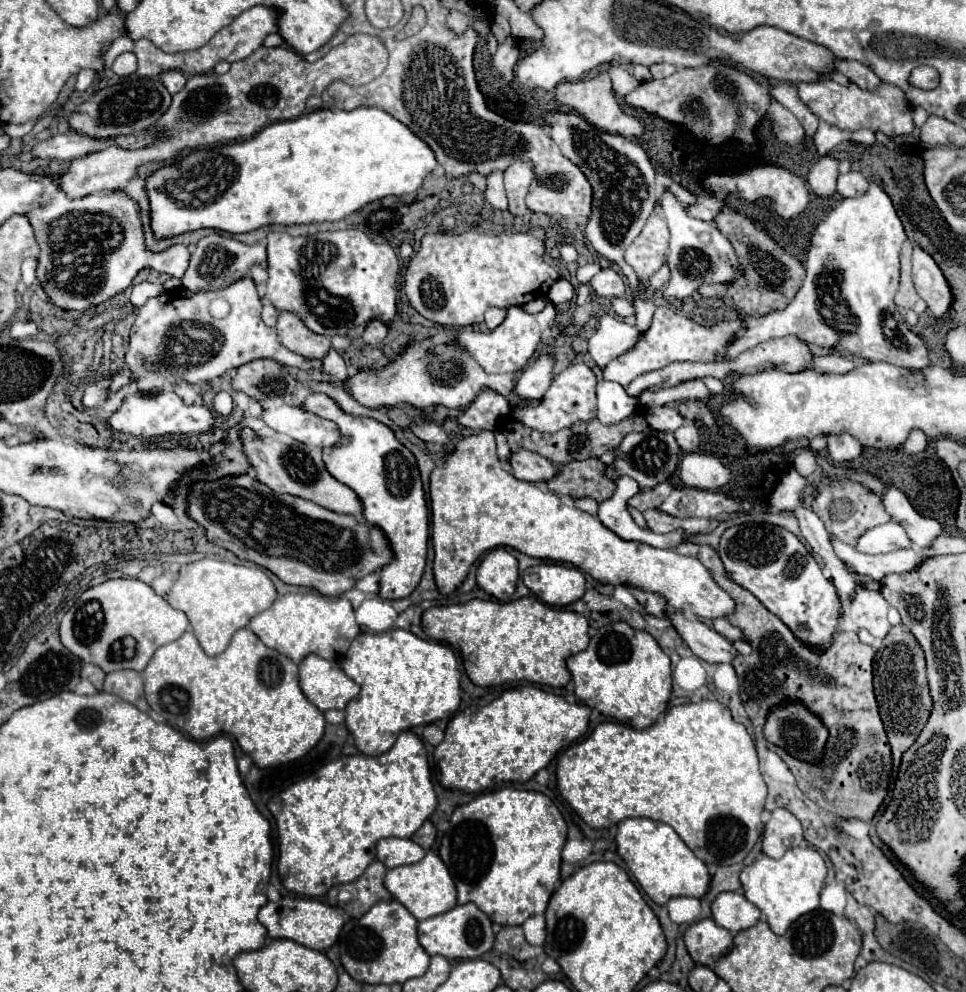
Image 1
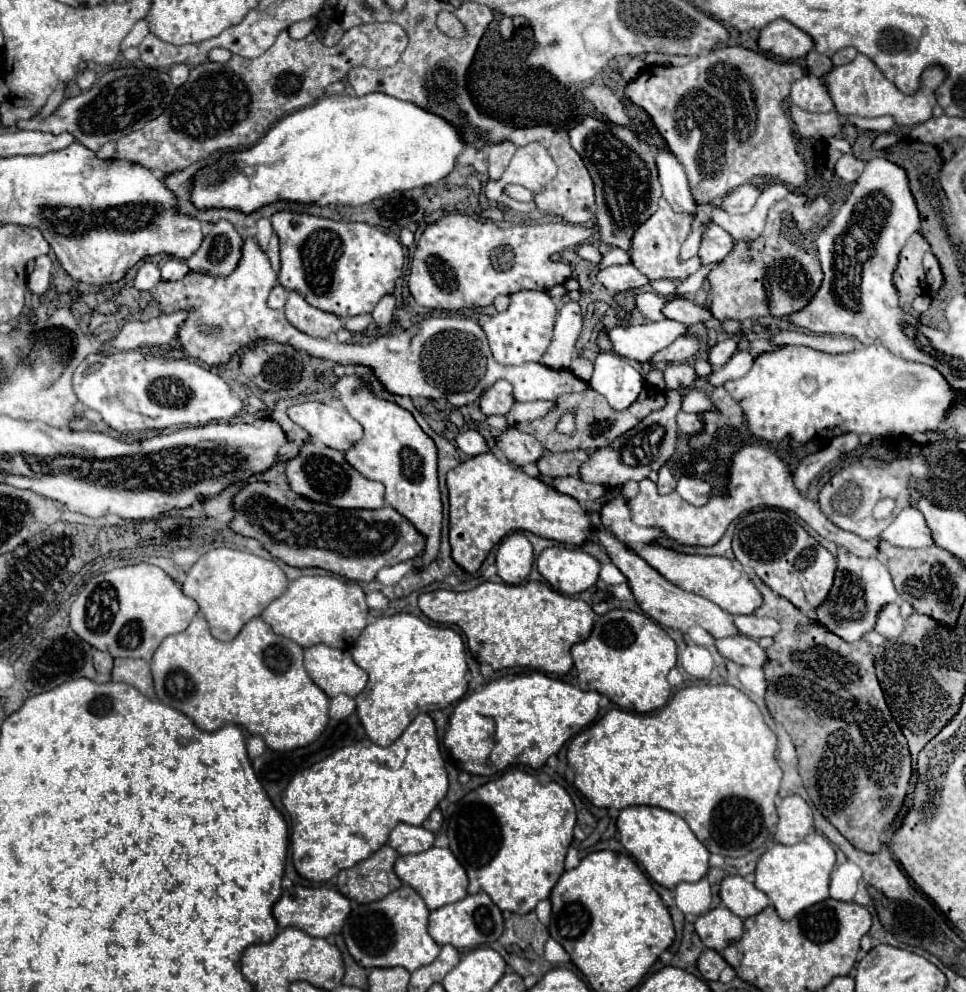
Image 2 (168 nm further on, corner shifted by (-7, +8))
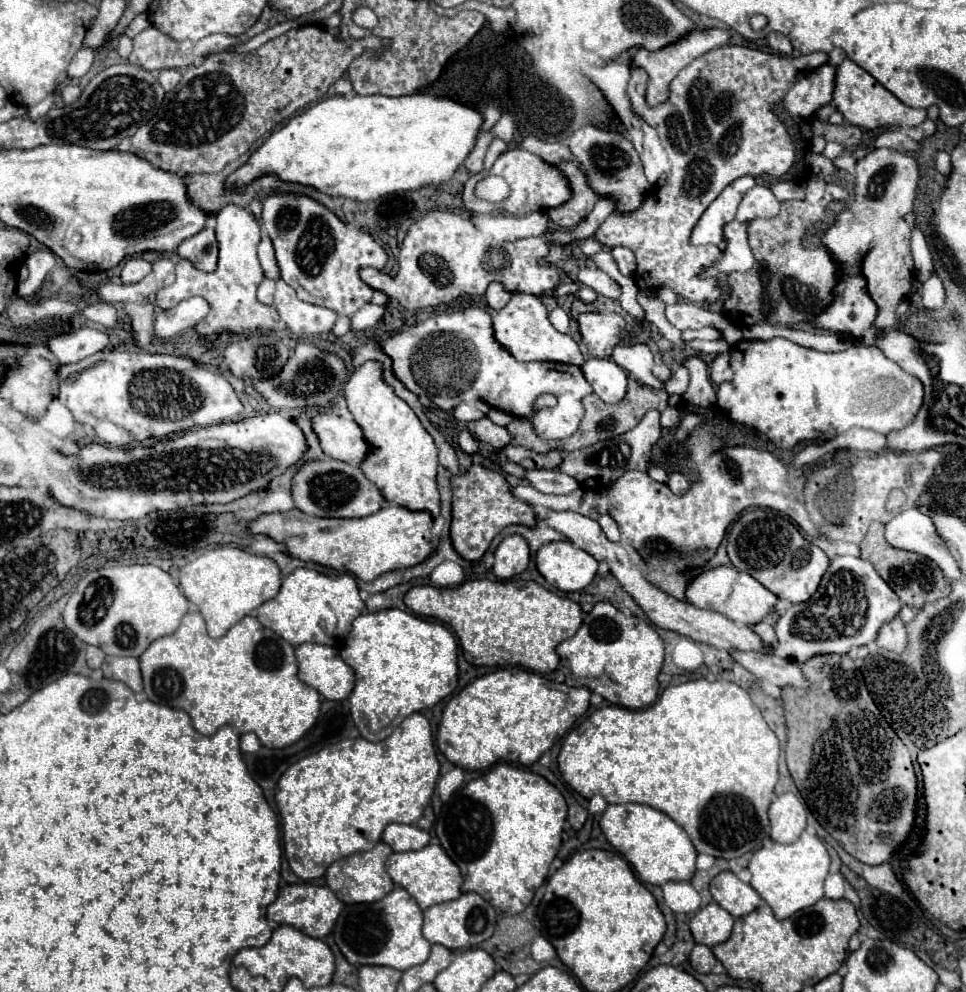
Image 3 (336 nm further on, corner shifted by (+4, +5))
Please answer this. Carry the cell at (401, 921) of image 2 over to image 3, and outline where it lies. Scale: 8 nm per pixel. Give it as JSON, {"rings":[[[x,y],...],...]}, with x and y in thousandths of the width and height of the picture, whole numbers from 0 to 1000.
{"rings":[[[411,893],[396,907],[384,911],[361,911],[355,915],[347,931],[347,950],[357,962],[357,966],[367,974],[405,974],[409,978],[421,978],[425,974],[438,972],[444,966],[446,952],[436,942],[438,919],[432,909]]]}

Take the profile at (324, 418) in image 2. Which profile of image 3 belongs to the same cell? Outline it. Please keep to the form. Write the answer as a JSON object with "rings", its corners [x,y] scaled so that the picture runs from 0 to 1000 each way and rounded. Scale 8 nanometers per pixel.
{"rings":[[[330,417],[324,421],[324,431],[330,440],[334,456],[347,464],[372,470],[382,458],[382,448],[378,448],[374,429],[363,421]]]}

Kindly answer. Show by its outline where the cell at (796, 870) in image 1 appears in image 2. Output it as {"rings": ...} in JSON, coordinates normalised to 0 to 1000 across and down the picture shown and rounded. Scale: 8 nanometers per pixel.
{"rings":[[[841,840],[824,852],[805,850],[799,856],[795,856],[783,870],[781,892],[797,904],[799,914],[805,918],[810,926],[820,926],[834,914],[857,906],[857,884],[863,876],[863,870],[865,860],[857,846],[849,840]]]}

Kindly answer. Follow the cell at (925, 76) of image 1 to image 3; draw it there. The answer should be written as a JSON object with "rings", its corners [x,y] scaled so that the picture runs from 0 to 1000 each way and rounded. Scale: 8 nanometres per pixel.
{"rings":[[[875,58],[866,69],[864,79],[864,93],[862,93],[862,105],[866,111],[875,117],[879,125],[906,131],[912,127],[931,129],[931,127],[949,127],[960,119],[960,111],[953,109],[941,109],[929,101],[929,97],[920,95],[918,89],[914,89],[900,73],[895,73],[891,67],[887,67],[883,60]]]}

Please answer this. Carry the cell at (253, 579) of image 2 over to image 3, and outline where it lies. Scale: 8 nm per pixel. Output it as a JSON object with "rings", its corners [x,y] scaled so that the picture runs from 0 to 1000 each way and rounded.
{"rings":[[[225,550],[187,573],[185,591],[210,619],[216,641],[227,643],[252,621],[262,619],[272,607],[287,601],[291,593],[291,575],[276,560],[266,560],[245,550]]]}

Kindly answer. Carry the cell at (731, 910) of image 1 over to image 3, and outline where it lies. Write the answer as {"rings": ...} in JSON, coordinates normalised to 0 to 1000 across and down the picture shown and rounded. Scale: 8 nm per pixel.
{"rings":[[[751,877],[744,879],[738,887],[736,887],[736,901],[740,905],[740,909],[751,915],[757,923],[765,925],[771,923],[775,919],[780,919],[782,915],[786,915],[790,911],[788,903],[777,895],[777,891],[767,889],[759,879]]]}

